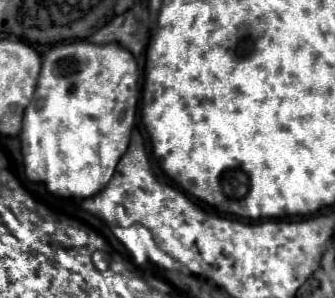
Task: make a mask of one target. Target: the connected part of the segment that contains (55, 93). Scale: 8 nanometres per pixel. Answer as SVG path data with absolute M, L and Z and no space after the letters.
M72 41L54 45L42 61L38 87L30 105L24 111L24 125L20 145L24 155L24 169L30 181L44 183L52 195L86 199L100 193L120 157L126 153L130 133L134 127L138 103L138 65L128 49L118 43L94 45L88 41Z

